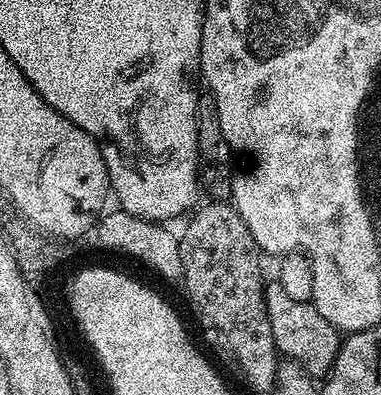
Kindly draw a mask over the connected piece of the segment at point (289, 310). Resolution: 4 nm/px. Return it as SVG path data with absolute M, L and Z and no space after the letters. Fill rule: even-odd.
M268 285L265 293L267 296L267 315L269 316L269 324L273 328L276 351L284 359L294 360L299 363L312 376L326 375L330 371L331 365L334 364L336 356L339 355L341 345L340 331L336 330L333 324L329 324L329 320L325 320L325 316L321 316L321 312L317 312L314 305L304 304L285 296L285 292L279 285Z

